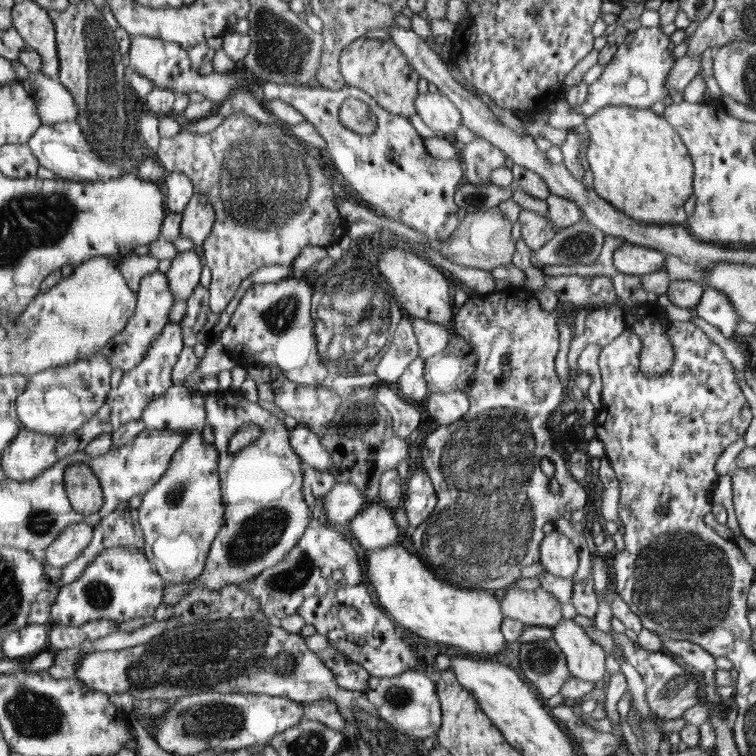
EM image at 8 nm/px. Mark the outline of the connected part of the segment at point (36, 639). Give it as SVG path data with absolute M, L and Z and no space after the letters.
M52 623L30 624L12 633L8 632L2 639L2 652L11 659L28 658L48 649L48 634Z

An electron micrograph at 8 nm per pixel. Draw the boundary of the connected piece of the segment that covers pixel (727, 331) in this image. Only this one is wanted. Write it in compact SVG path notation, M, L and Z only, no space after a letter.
M706 288L695 309L698 316L719 329L724 337L733 338L741 320L730 300L714 288Z

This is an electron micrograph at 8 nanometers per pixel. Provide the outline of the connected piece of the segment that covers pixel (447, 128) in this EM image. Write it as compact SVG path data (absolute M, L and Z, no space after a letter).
M429 91L422 94L414 102L418 116L429 126L437 136L454 134L461 125L461 110L454 105L448 96Z

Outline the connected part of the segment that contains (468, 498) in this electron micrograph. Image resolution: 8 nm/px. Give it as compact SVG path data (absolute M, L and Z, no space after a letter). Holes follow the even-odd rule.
M507 284L496 288L496 290L482 296L471 297L464 306L462 306L457 313L457 318L454 322L453 332L458 334L462 339L465 339L472 347L475 348L475 356L477 357L476 373L475 377L470 383L470 388L467 389L467 395L469 398L469 411L466 412L460 420L456 420L450 425L440 425L432 434L430 434L424 440L424 446L422 448L422 468L426 470L431 483L433 484L438 502L432 514L414 530L410 531L413 545L416 549L416 557L420 559L420 562L430 570L439 580L444 580L446 583L450 583L455 587L461 587L466 589L482 589L485 592L495 592L497 594L503 593L507 588L516 586L521 580L522 574L526 574L526 570L530 570L530 566L538 566L538 562L541 562L541 546L544 541L544 532L542 532L542 526L550 520L556 520L560 516L564 516L564 512L570 508L570 502L574 502L575 510L582 510L584 504L586 504L586 492L582 490L582 485L578 484L568 468L566 468L566 462L562 455L554 451L552 448L552 436L550 432L546 430L546 420L548 416L556 410L556 406L560 404L562 400L562 394L564 394L564 384L560 382L558 374L556 374L556 368L554 368L554 358L558 354L558 328L556 328L556 318L566 322L564 314L558 313L556 310L552 313L546 312L542 306L540 306L538 300L534 296L534 292L520 285ZM508 358L508 368L510 371L507 374L502 372L502 360ZM542 458L548 458L552 464L554 464L554 474L552 478L546 476L540 469L540 461Z

